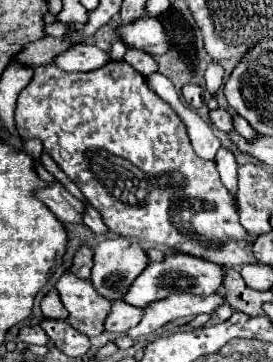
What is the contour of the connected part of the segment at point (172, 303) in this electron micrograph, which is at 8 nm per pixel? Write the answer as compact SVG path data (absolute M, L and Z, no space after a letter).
M178 294L168 296L162 300L156 300L144 308L144 316L140 324L130 328L126 336L132 340L152 334L154 330L166 326L168 322L174 322L178 318L192 318L198 314L212 314L224 300L218 294L212 296L190 296L190 294Z

